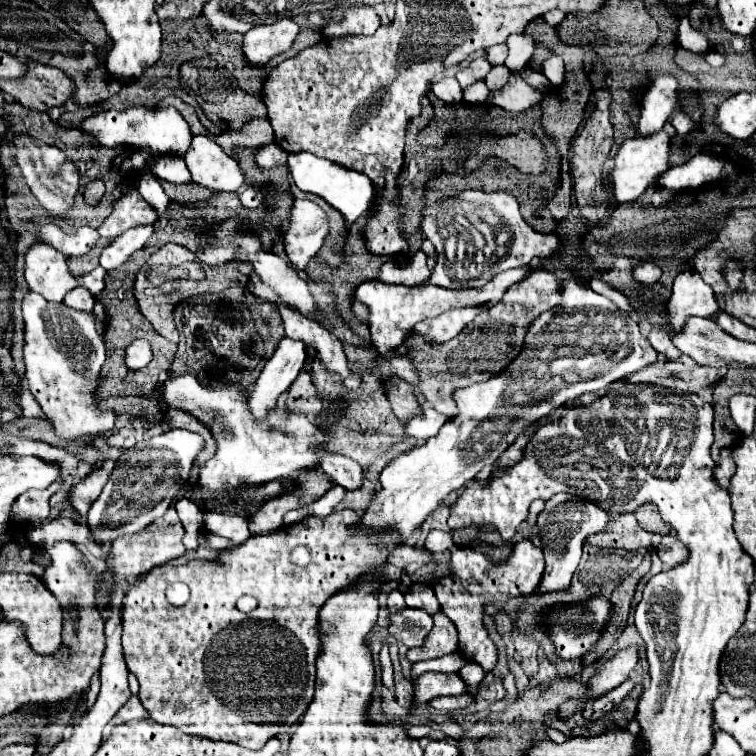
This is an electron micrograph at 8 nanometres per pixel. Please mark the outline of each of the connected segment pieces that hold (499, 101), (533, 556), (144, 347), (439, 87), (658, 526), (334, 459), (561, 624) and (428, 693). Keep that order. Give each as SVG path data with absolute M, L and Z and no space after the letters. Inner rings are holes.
M512 74L510 82L502 90L492 92L488 96L488 102L496 104L496 106L502 106L508 112L526 112L532 106L538 106L544 98L546 98L544 92L532 88L520 76Z
M522 540L520 544L512 546L512 554L508 560L494 562L482 552L474 552L472 548L454 548L452 558L450 558L450 572L444 574L442 578L434 580L434 592L436 598L442 606L442 612L454 622L458 630L458 654L468 660L480 664L486 672L494 670L498 662L498 648L490 640L484 624L482 624L482 614L486 604L502 602L506 598L514 596L528 596L536 590L540 584L544 572L544 556L542 550L536 548L530 540ZM468 596L474 598L468 598Z
M138 338L134 340L128 348L126 348L126 368L136 372L142 370L144 366L148 366L152 360L152 346L148 340Z
M444 78L442 82L436 82L432 86L432 92L436 98L440 98L446 104L462 100L462 90L460 90L460 84L456 82L456 78Z
M652 504L640 506L640 508L636 510L636 516L638 516L640 526L642 526L644 530L648 530L648 532L654 532L654 534L660 534L660 536L664 536L664 534L670 532L670 526L660 518L656 506L652 506Z
M326 452L320 462L322 462L320 468L324 470L324 474L334 484L338 484L338 486L342 486L346 490L358 490L358 488L362 488L362 480L364 480L362 466L358 462L354 462L352 458Z
M596 596L592 600L588 600L582 606L572 606L572 608L558 608L558 610L550 610L546 614L546 622L548 622L548 630L550 630L550 638L556 646L556 654L564 660L570 658L580 658L584 656L590 646L600 638L600 632L604 630L604 624L608 622L612 614L612 604L608 598L604 596Z
M424 672L414 680L412 694L412 710L430 702L436 696L454 696L466 692L466 684L458 674L442 674L442 672Z

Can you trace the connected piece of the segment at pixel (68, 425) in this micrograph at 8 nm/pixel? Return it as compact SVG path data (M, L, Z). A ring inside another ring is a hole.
M30 292L24 298L22 304L24 310L24 322L26 322L26 346L24 346L24 362L26 362L26 380L30 386L30 392L34 396L34 400L40 404L46 420L54 426L56 436L64 438L64 440L78 440L82 436L100 436L100 438L92 438L92 442L96 442L96 448L104 446L104 436L106 432L114 430L114 422L116 422L116 414L112 410L98 410L96 408L96 392L100 386L100 370L102 364L106 360L106 352L104 352L104 342L102 336L96 330L96 316L92 312L78 312L78 310L70 310L64 304L54 304L54 302L46 302L40 294Z

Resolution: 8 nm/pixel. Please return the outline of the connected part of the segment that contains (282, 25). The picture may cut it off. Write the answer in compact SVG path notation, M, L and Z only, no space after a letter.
M290 18L270 26L258 26L244 34L244 54L250 64L268 64L276 54L288 50L298 34L298 24Z

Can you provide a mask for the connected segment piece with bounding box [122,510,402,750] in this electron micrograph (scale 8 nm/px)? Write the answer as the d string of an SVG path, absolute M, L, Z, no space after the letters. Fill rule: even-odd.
M336 510L332 512L328 518L320 520L320 518L308 518L302 520L300 524L292 524L292 526L282 526L280 530L266 534L266 536L252 536L246 544L238 546L236 550L228 550L228 552L212 552L212 550L188 550L184 556L170 560L162 566L156 566L154 570L150 570L148 574L144 574L144 580L134 586L126 600L124 600L124 632L122 632L122 646L124 646L124 658L128 664L128 670L138 678L140 682L140 702L144 704L144 708L150 712L150 718L160 722L160 724L170 724L176 726L180 732L188 734L188 736L198 736L198 738L208 738L208 740L222 740L222 742L234 742L240 744L248 750L260 750L270 738L274 738L278 732L274 730L274 724L294 724L304 716L304 710L308 708L308 704L312 702L314 696L314 682L316 682L316 658L322 652L322 642L320 642L320 608L324 606L324 602L328 602L328 598L344 588L348 588L348 584L356 582L356 578L360 578L360 574L368 574L368 570L372 570L372 566L380 566L380 562L384 562L392 550L396 546L400 546L400 538L396 538L396 530L388 530L388 534L360 534L360 530L356 530L356 522L360 522L360 516L354 510ZM294 546L308 546L312 550L312 562L304 568L298 568L292 564L290 560L290 552ZM172 582L184 582L190 588L190 600L184 606L172 606L166 600L166 588ZM240 596L254 596L258 598L258 608L252 612L240 612L236 608L236 600Z

